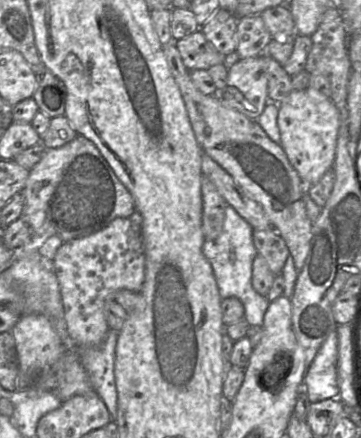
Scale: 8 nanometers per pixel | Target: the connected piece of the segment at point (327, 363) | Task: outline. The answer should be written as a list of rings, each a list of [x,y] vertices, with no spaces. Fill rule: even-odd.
[[[333,331],[309,366],[303,389],[311,403],[339,397],[337,383],[338,336]]]

